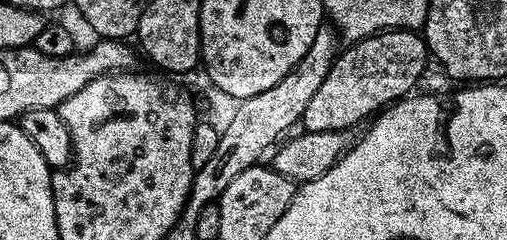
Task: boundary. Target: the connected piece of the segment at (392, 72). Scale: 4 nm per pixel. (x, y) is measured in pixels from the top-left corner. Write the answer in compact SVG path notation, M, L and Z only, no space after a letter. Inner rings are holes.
M382 30L345 49L349 50L342 49L334 57L327 80L319 84L307 104L307 112L303 112L300 125L305 130L335 132L357 128L361 121L372 119L386 106L406 97L424 76L425 61L431 58L424 37L411 30Z

